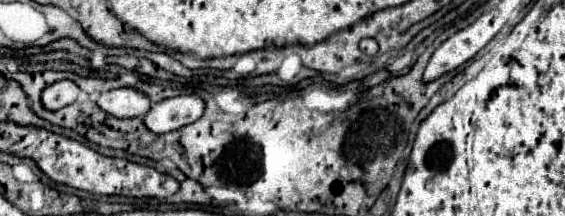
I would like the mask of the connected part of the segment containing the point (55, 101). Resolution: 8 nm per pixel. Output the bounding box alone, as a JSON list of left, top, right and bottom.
[43,80,79,110]

